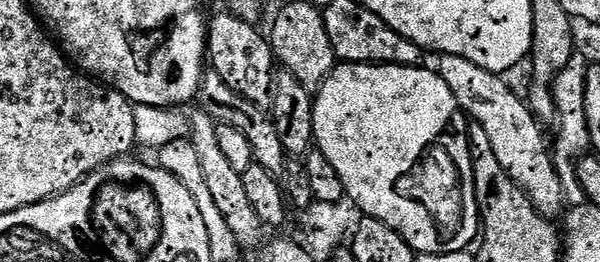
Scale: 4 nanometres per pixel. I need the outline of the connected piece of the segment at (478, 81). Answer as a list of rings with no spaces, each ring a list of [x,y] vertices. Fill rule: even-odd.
[[[442,55],[440,60],[439,75],[445,79],[447,86],[451,86],[451,94],[455,94],[462,112],[472,117],[476,124],[483,126],[503,170],[526,192],[542,215],[560,217],[567,208],[564,188],[557,170],[549,170],[554,164],[554,157],[551,155],[550,145],[545,145],[542,125],[529,109],[528,103],[522,97],[520,100],[509,89],[509,84],[505,81],[508,79],[502,78],[498,73],[483,70],[475,66],[475,62],[467,62],[467,58]]]

